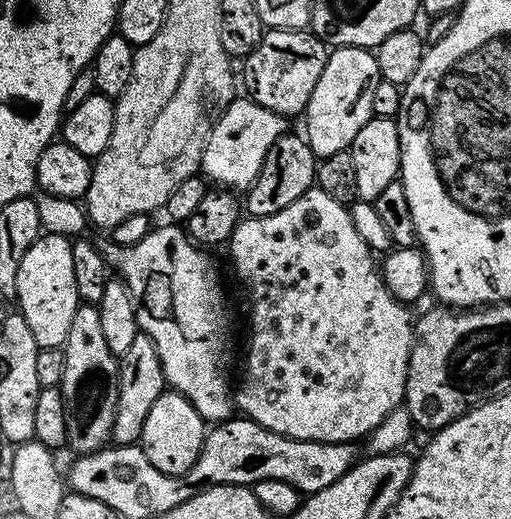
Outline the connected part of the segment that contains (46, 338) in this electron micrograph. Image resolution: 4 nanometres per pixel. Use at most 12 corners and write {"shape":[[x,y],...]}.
{"shape":[[39,234],[16,273],[39,348],[62,347],[80,306],[72,242]]}

